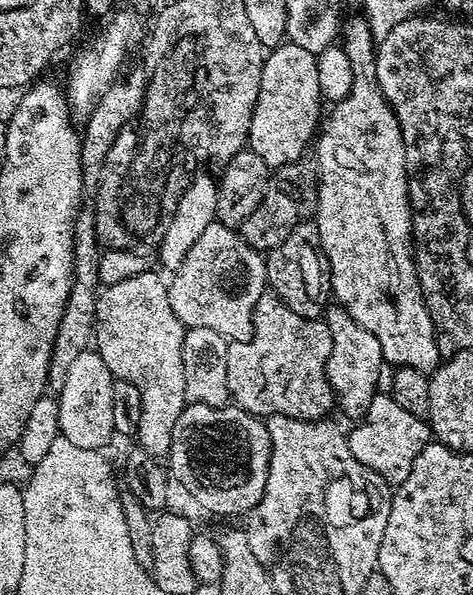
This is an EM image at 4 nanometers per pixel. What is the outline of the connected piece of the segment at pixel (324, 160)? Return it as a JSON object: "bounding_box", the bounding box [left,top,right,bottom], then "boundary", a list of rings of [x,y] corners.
{"bounding_box":[316,17,440,376],"boundary":[[[347,17],[340,30],[340,38],[344,43],[344,49],[348,56],[348,64],[352,66],[352,76],[354,77],[352,92],[348,92],[348,96],[344,96],[344,100],[333,103],[329,107],[330,115],[328,115],[328,110],[324,121],[321,123],[320,133],[316,138],[316,147],[318,146],[318,158],[316,157],[318,168],[318,209],[316,211],[316,225],[318,235],[320,236],[320,244],[322,245],[322,256],[326,260],[326,269],[330,271],[330,292],[333,301],[337,305],[345,308],[348,316],[352,316],[352,320],[356,320],[356,324],[360,324],[360,328],[368,328],[368,332],[372,332],[372,336],[376,336],[376,340],[380,342],[383,363],[390,365],[391,362],[391,367],[394,368],[411,366],[411,368],[421,370],[425,375],[429,376],[440,365],[440,351],[438,348],[438,336],[435,334],[434,325],[432,324],[432,316],[428,312],[426,302],[422,298],[422,289],[418,283],[418,273],[414,267],[415,251],[412,249],[411,203],[407,197],[405,199],[400,198],[402,194],[402,176],[404,180],[404,173],[408,168],[406,165],[406,149],[404,148],[400,124],[394,115],[394,110],[391,108],[390,103],[387,102],[386,97],[383,96],[382,89],[379,88],[378,81],[376,80],[376,64],[374,63],[376,43],[370,31],[370,25],[366,23],[365,17],[357,17],[350,19]]]}

